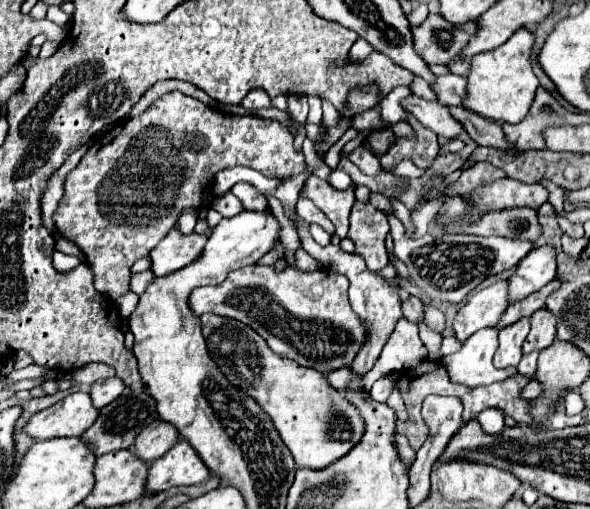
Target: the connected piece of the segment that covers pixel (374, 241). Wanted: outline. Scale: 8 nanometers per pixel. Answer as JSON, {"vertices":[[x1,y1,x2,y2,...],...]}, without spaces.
{"vertices":[[356,201,350,213,350,231,348,237,356,245,356,253,366,261,370,271,380,271,386,267,389,257,386,257,386,235,390,231,388,217,374,209,370,203]]}

